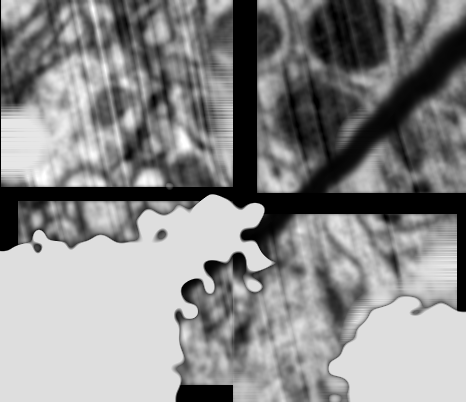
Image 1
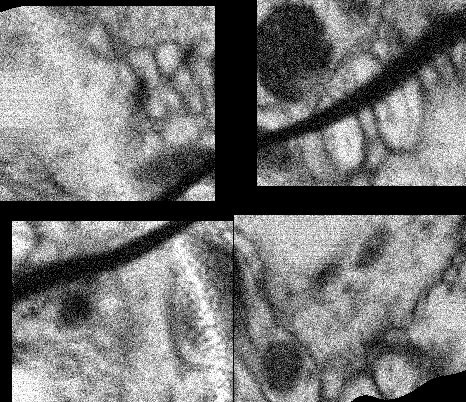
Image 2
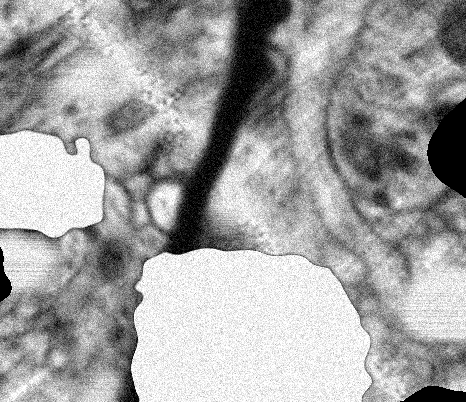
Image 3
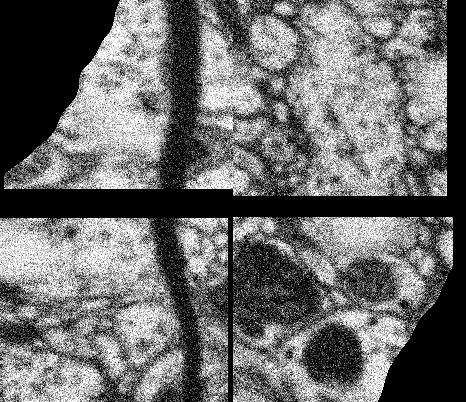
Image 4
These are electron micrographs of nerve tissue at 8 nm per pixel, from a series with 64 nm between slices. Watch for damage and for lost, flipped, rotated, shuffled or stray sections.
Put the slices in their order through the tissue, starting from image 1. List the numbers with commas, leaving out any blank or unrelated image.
1, 3, 2, 4

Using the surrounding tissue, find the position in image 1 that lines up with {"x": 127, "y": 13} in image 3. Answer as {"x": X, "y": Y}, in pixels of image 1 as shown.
{"x": 112, "y": 19}

